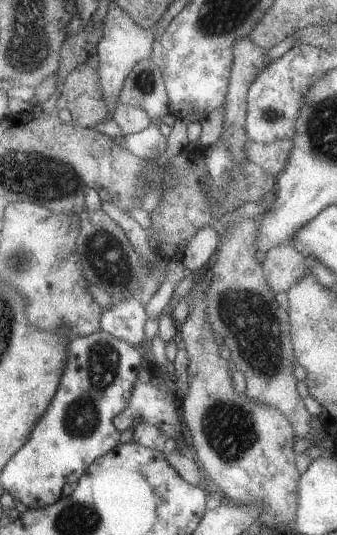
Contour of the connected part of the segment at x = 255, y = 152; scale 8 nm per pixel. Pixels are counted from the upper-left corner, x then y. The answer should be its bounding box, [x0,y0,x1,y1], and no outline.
[244,139,292,177]

